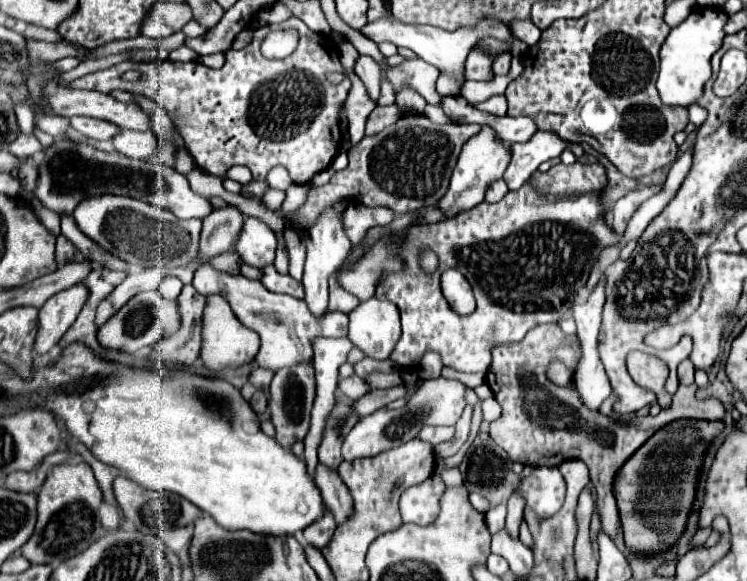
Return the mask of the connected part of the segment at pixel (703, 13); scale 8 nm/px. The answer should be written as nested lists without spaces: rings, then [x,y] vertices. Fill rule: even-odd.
[[[695,9],[691,15],[671,29],[661,47],[661,71],[657,79],[657,91],[665,105],[693,105],[703,95],[703,87],[711,77],[711,55],[721,47],[725,37],[725,19],[729,15],[723,9]]]

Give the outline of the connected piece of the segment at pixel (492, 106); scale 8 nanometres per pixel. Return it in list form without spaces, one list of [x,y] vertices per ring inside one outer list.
[[[493,95],[493,97],[489,97],[487,101],[477,104],[475,107],[481,111],[487,111],[491,115],[503,117],[507,113],[507,99],[505,99],[505,95]]]

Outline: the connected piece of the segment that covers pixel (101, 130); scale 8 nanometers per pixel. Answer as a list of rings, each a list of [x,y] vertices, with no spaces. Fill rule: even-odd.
[[[73,117],[71,127],[77,133],[81,133],[89,139],[97,139],[97,141],[113,139],[113,135],[119,131],[117,125],[113,125],[113,123],[105,123],[103,119],[89,119],[89,117]]]

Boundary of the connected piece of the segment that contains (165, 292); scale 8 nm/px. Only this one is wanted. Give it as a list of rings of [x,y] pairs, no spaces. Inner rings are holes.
[[[175,275],[163,277],[163,281],[161,281],[161,285],[159,285],[159,293],[161,293],[163,297],[167,297],[167,299],[177,299],[179,293],[181,293],[181,289],[183,289],[183,283],[181,283]]]

